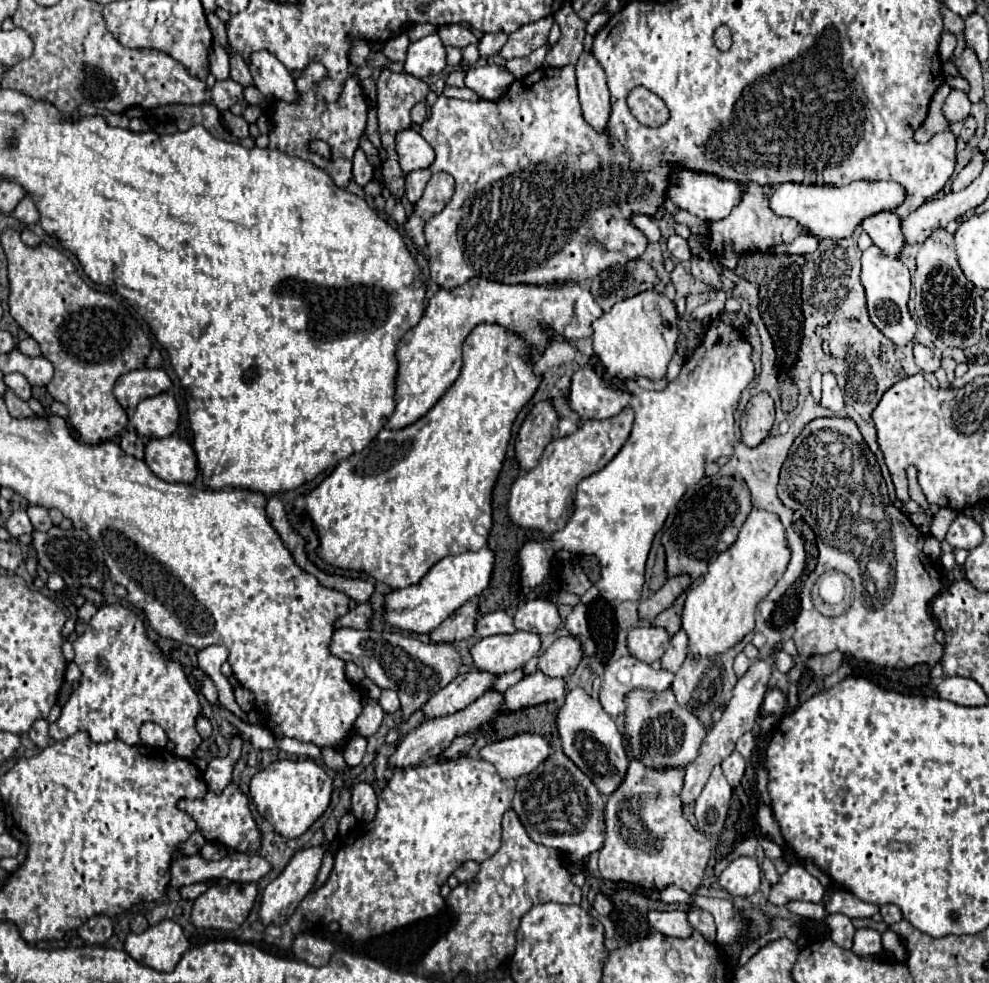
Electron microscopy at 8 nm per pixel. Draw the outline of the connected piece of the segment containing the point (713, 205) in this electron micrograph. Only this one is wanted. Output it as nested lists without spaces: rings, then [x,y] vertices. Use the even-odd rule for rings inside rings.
[[[686,169],[674,171],[672,187],[668,189],[668,199],[672,199],[680,209],[690,211],[706,221],[720,221],[730,215],[730,211],[742,201],[744,187],[736,181],[720,181],[720,177],[708,177],[704,173],[688,173]]]

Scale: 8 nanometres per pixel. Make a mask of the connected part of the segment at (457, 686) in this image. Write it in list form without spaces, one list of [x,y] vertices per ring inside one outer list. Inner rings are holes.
[[[470,669],[468,673],[458,675],[450,685],[440,689],[424,703],[422,707],[424,717],[436,719],[436,717],[446,717],[446,715],[458,713],[460,709],[466,709],[472,701],[476,701],[476,697],[484,695],[492,687],[494,679],[496,675],[478,671],[478,669]]]

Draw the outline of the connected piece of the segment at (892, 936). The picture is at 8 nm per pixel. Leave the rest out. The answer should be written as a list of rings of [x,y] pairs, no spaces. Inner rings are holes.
[[[890,929],[882,933],[882,946],[893,953],[898,961],[906,961],[906,948],[900,937]]]

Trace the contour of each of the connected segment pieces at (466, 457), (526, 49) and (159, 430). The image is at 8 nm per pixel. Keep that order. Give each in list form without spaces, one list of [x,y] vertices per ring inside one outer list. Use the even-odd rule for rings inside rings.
[[[478,325],[470,333],[466,343],[464,343],[464,365],[462,365],[460,377],[454,381],[454,385],[442,395],[442,399],[424,417],[420,417],[416,423],[412,423],[412,425],[408,425],[404,429],[398,429],[398,431],[382,429],[378,433],[378,437],[364,451],[354,453],[352,457],[340,461],[336,465],[336,469],[318,487],[314,487],[312,491],[308,491],[304,495],[298,495],[294,499],[294,513],[298,517],[308,515],[312,525],[314,525],[314,529],[316,529],[316,533],[318,533],[318,539],[320,539],[320,545],[316,549],[318,557],[324,563],[332,565],[332,567],[346,569],[346,571],[360,571],[360,573],[370,575],[376,581],[382,581],[382,583],[390,585],[392,589],[402,589],[402,587],[408,587],[412,583],[418,583],[420,577],[424,577],[424,573],[436,561],[440,561],[442,557],[446,557],[446,555],[460,555],[460,553],[466,553],[466,551],[482,549],[486,545],[486,539],[488,539],[488,533],[490,533],[490,527],[492,527],[490,495],[492,495],[492,487],[496,483],[496,477],[498,477],[498,473],[502,469],[502,461],[504,461],[504,455],[506,455],[508,441],[510,441],[512,423],[514,423],[518,411],[534,395],[538,383],[540,383],[540,377],[536,377],[532,373],[530,351],[528,351],[526,343],[520,341],[520,337],[516,337],[514,333],[502,329],[500,325]]]
[[[550,16],[540,19],[540,21],[523,25],[520,29],[509,35],[510,37],[500,51],[500,55],[505,60],[530,55],[548,41],[548,31],[550,31],[553,23],[554,18]]]
[[[160,393],[156,397],[144,399],[136,407],[132,415],[132,425],[136,427],[138,435],[154,439],[154,437],[172,435],[178,427],[178,419],[180,413],[176,399],[170,393]]]

